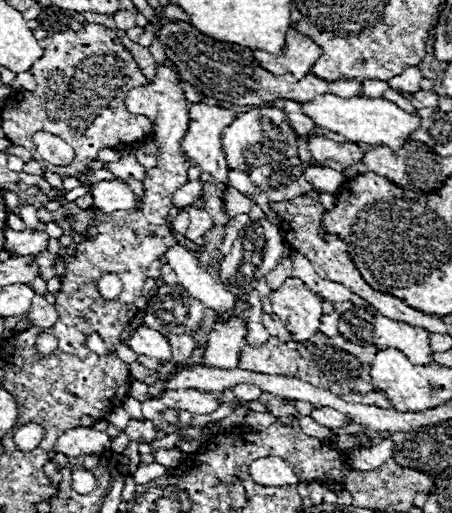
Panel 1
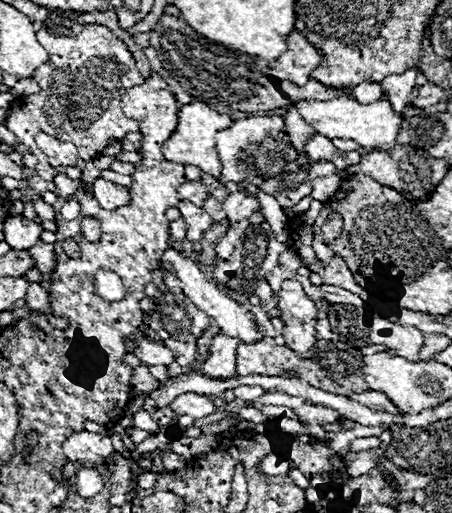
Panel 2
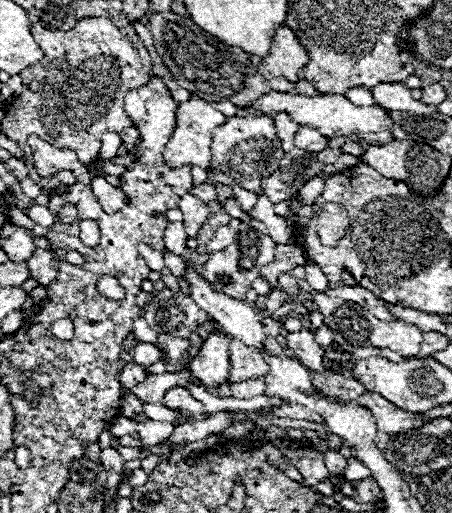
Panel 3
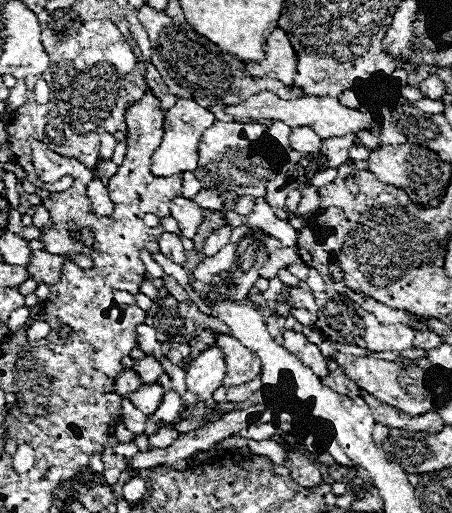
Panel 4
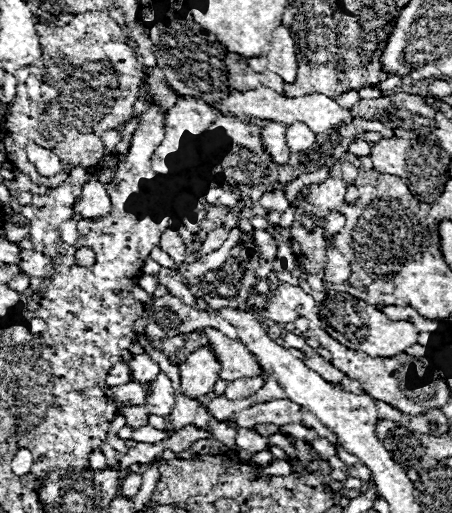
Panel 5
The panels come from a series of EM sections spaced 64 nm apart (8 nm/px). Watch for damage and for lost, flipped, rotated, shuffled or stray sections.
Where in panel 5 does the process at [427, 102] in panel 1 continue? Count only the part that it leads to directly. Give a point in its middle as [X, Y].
[439, 89]

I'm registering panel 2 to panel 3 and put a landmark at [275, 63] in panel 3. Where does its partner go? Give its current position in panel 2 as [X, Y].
[280, 68]

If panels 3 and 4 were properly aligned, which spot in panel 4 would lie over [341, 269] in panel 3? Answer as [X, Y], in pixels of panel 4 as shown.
[340, 270]

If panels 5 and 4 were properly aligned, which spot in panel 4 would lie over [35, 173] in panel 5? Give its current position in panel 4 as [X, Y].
[39, 175]

